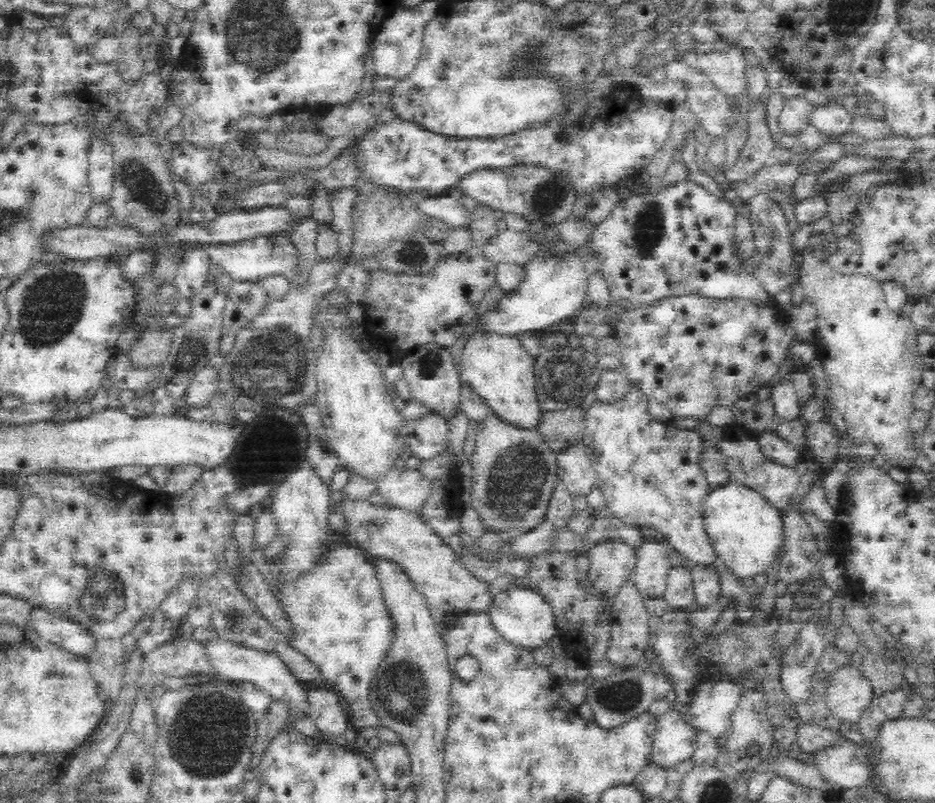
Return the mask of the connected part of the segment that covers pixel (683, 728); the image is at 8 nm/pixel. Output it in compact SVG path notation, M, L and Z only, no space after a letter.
M672 705L657 718L657 731L650 746L650 759L664 768L691 759L696 748L695 728Z

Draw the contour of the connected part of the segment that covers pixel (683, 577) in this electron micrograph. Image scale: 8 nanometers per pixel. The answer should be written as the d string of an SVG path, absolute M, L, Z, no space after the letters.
M689 566L672 567L662 598L677 610L688 610L693 604L693 592Z

